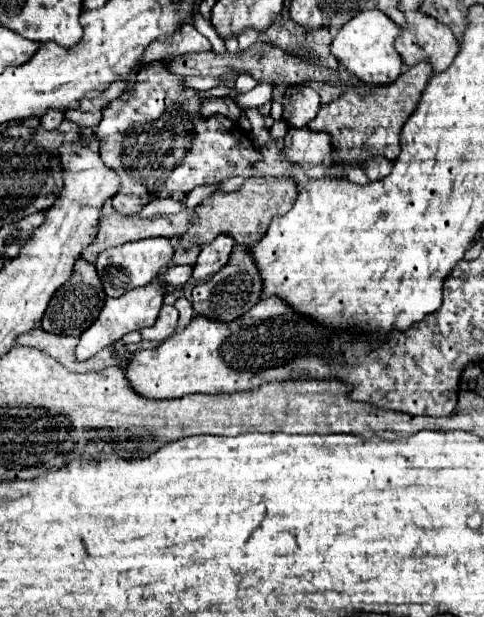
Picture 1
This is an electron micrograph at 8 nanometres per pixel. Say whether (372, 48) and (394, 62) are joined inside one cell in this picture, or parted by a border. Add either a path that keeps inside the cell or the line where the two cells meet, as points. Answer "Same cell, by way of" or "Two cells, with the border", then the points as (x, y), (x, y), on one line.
Same cell, by way of (390, 62)

